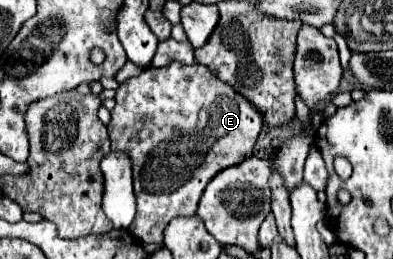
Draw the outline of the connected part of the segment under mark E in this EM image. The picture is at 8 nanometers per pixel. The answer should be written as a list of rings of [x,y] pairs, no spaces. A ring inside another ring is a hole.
[[[172,61],[166,67],[146,67],[140,75],[124,81],[116,91],[116,107],[112,109],[108,135],[112,149],[128,149],[128,155],[132,157],[136,195],[136,217],[130,225],[132,235],[148,243],[162,241],[162,233],[170,219],[194,215],[206,185],[216,173],[252,157],[262,125],[264,119],[260,111],[200,63],[184,65]]]

